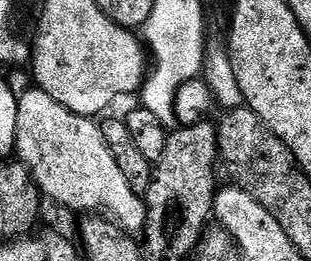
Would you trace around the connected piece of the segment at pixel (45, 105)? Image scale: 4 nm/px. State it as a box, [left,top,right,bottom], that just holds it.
[16,89,145,233]

